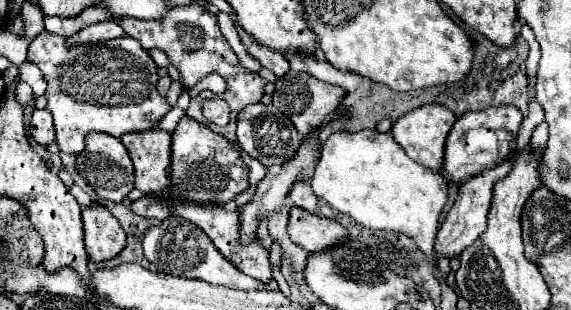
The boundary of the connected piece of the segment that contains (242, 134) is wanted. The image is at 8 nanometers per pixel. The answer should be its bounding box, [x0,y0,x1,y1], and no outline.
[236,103,302,169]

